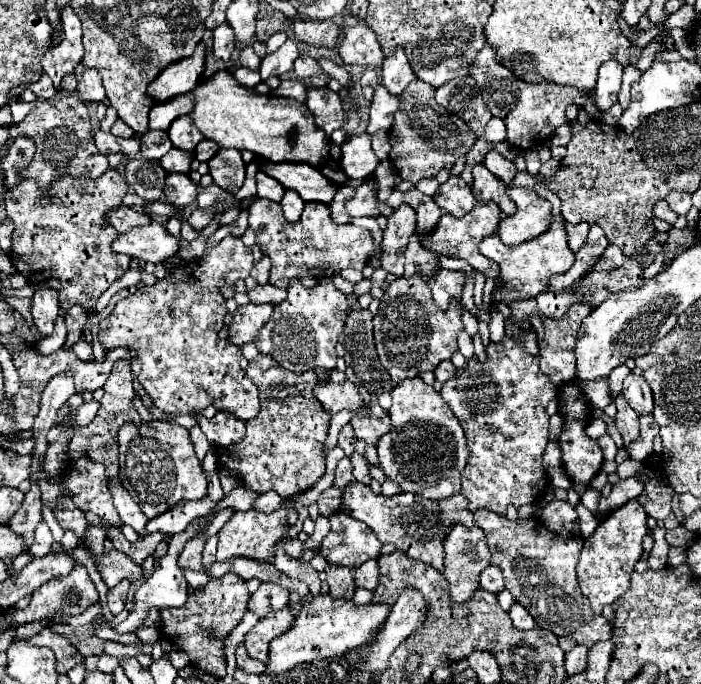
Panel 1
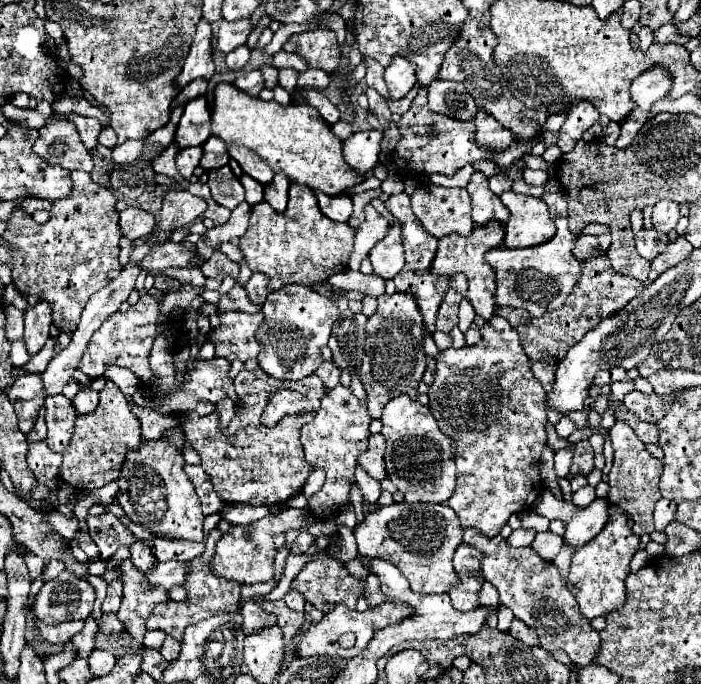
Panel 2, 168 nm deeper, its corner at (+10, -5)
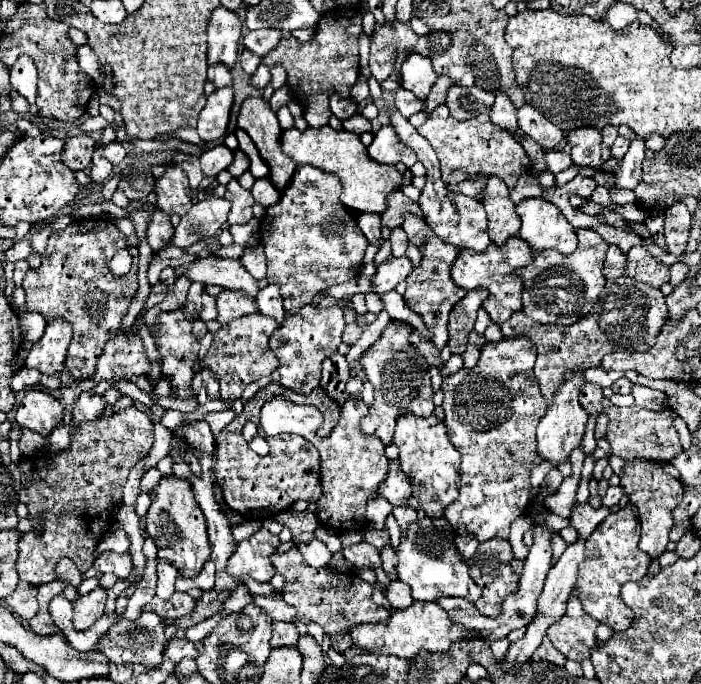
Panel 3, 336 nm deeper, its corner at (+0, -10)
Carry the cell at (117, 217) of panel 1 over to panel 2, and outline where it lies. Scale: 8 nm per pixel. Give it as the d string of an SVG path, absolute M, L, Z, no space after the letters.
M128 207L120 213L120 231L130 241L138 237L146 237L156 227L156 219L152 213L140 209L140 207Z

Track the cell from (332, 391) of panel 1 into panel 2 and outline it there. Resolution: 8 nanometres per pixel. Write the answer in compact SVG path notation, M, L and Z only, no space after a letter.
M336 385L328 391L328 395L322 397L320 411L314 415L314 419L302 427L302 447L308 463L312 465L312 469L324 469L326 473L322 489L308 501L310 513L316 519L328 519L350 503L350 489L354 483L358 457L368 451L368 425L370 415L366 411L366 403L354 397L348 387Z

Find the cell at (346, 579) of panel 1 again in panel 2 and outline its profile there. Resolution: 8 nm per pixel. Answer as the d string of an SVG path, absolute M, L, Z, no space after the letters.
M322 555L298 573L298 577L292 581L292 589L302 593L304 599L318 611L328 613L334 605L340 603L348 609L356 609L362 581L354 579L346 565L328 555Z

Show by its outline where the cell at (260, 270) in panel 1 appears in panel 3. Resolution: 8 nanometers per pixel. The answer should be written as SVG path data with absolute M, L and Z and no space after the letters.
M268 284L266 288L262 288L256 296L256 304L258 304L258 310L264 316L270 316L278 324L282 324L284 308L282 308L282 296L280 296L280 290L278 290L278 284Z

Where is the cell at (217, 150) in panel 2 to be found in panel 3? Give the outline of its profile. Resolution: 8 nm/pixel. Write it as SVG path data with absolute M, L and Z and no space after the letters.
M234 150L234 162L226 168L234 178L238 178L242 172L246 172L250 166L250 160L248 156L242 152L242 150Z

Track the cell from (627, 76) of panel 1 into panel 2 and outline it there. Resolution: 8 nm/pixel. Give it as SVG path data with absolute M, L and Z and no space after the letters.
M612 121L606 127L606 129L603 129L601 138L607 145L613 146L619 134L620 134L620 124Z

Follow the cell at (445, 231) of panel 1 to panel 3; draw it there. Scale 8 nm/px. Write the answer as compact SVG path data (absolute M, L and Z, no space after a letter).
M514 236L512 240L506 240L506 244L502 244L502 246L492 242L484 252L470 252L464 248L464 250L460 250L460 254L452 266L452 280L460 288L488 288L490 294L484 300L484 310L490 314L492 322L500 326L512 316L514 310L520 310L520 306L522 306L522 300L520 300L522 282L516 280L516 276L512 272L516 268L530 264L534 254L536 252L518 236Z

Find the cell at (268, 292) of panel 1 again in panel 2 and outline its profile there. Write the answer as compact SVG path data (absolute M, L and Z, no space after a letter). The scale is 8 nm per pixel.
M234 285L226 295L220 295L220 301L216 303L216 309L222 313L222 311L244 311L244 313L256 313L260 311L262 307L254 305L250 299L248 299L248 293L242 285Z

